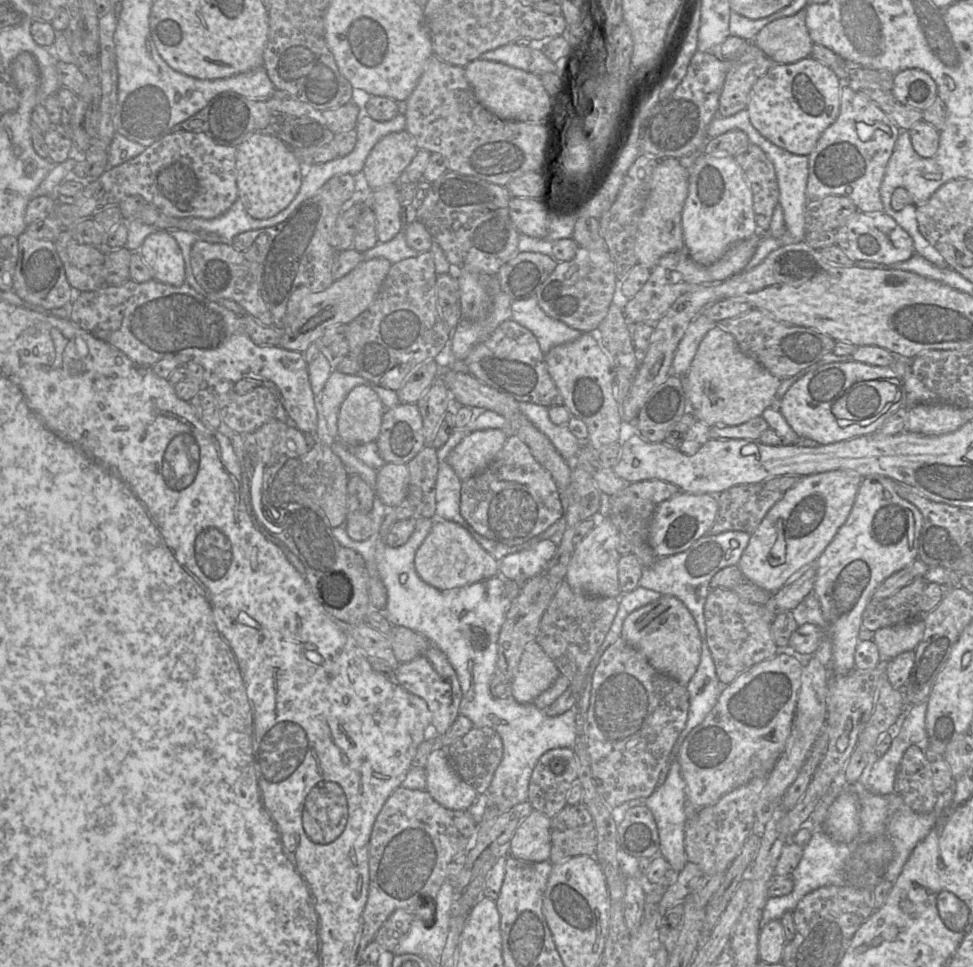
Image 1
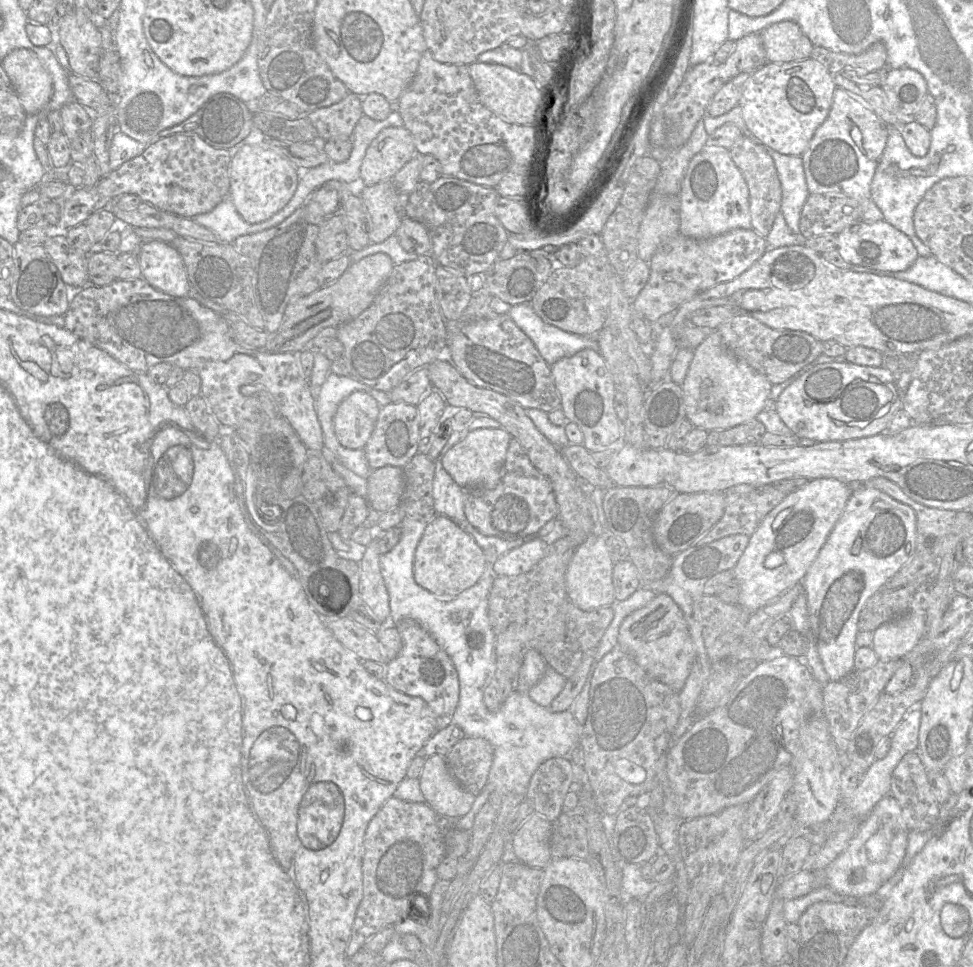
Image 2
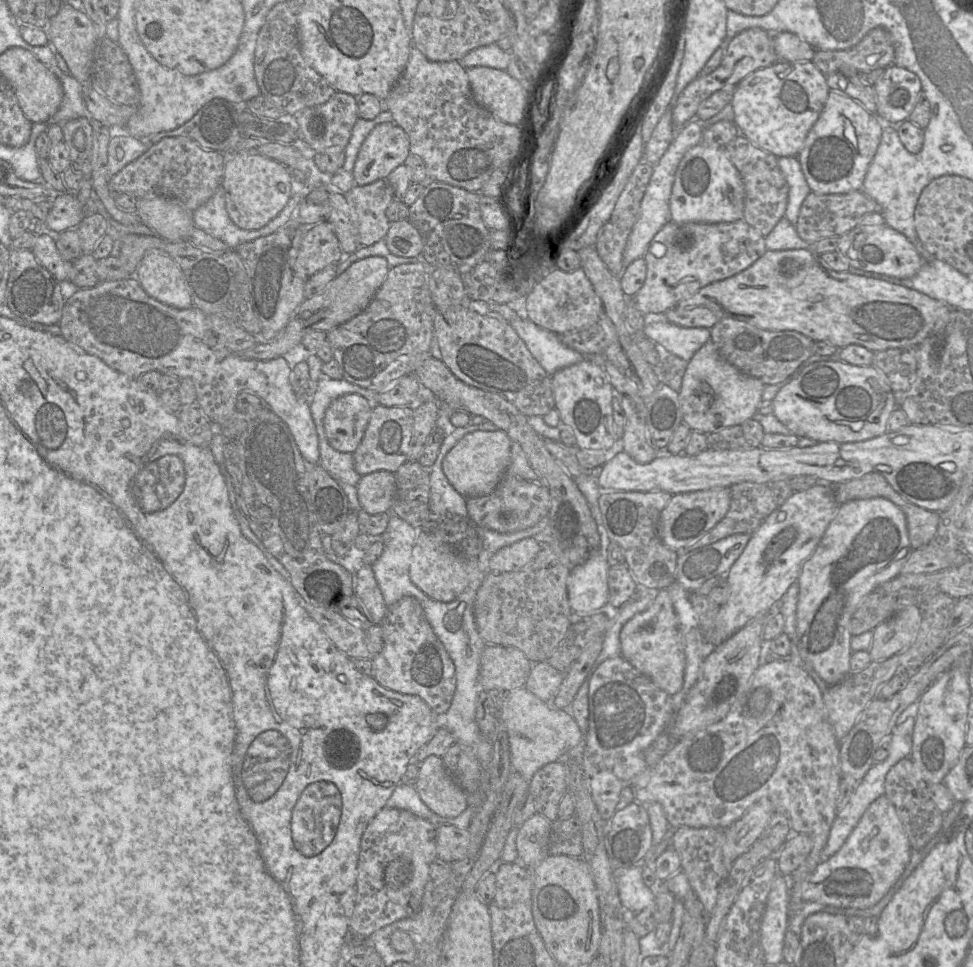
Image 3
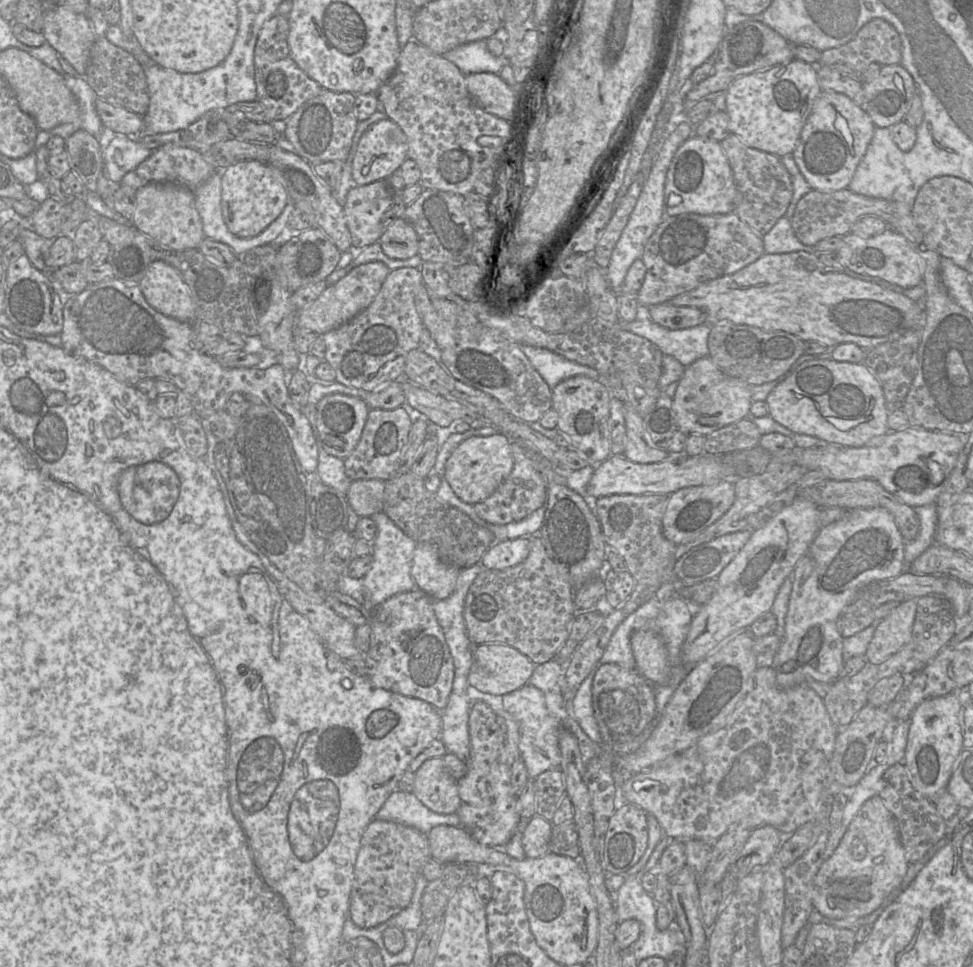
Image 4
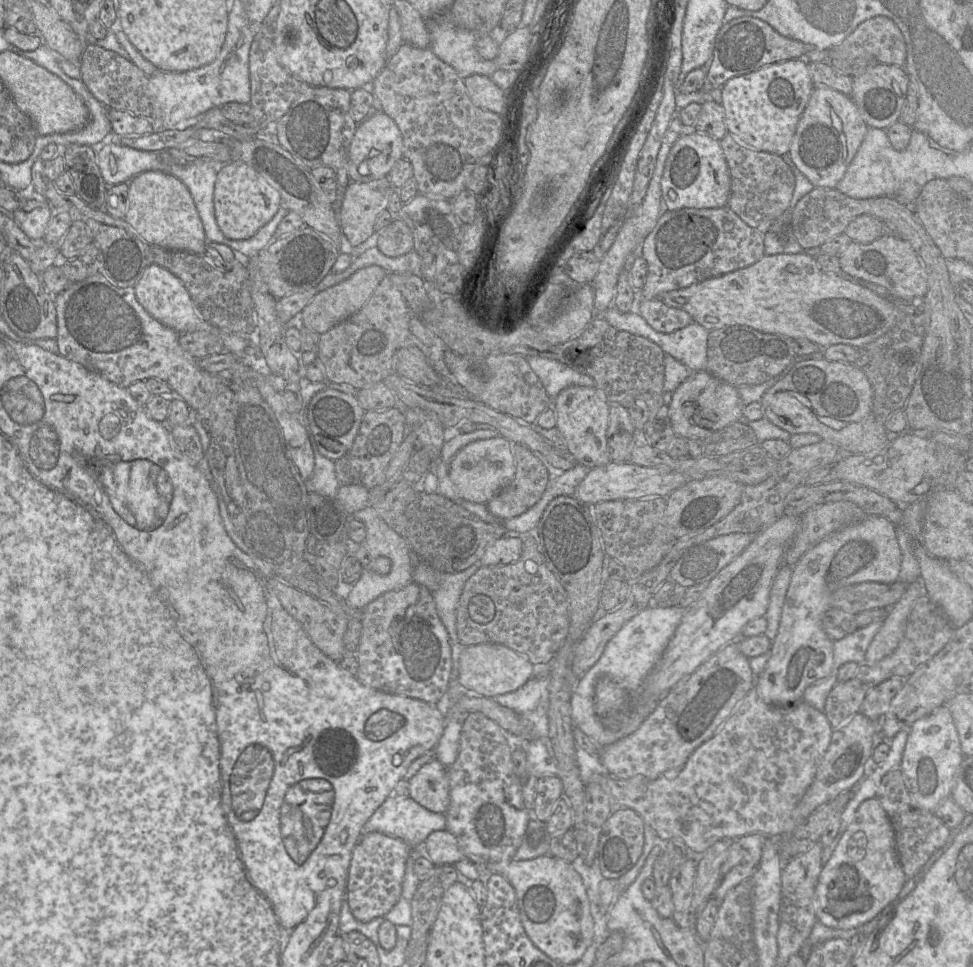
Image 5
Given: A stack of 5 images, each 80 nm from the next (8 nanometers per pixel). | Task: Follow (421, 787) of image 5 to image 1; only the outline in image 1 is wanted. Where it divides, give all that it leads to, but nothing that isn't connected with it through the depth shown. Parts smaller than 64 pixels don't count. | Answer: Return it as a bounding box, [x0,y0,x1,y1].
[426,748,478,810]

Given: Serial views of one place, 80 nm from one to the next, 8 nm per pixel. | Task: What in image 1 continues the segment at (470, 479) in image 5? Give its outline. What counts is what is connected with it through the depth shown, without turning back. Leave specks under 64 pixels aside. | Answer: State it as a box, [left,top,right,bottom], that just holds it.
[447,428,508,481]

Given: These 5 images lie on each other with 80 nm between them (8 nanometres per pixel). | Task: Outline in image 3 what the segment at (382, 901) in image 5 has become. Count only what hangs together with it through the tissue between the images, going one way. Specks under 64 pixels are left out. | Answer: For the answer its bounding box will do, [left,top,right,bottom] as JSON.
[350,809,437,939]

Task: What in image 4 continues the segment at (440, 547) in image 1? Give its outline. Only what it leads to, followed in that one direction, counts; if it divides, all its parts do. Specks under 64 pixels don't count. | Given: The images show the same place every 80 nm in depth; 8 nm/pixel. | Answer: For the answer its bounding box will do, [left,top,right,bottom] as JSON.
[411,544,460,600]

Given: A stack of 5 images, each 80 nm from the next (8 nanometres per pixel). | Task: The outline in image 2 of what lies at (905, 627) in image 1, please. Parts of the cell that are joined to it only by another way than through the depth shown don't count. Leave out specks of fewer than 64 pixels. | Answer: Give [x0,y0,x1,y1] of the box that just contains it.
[872,612,925,660]

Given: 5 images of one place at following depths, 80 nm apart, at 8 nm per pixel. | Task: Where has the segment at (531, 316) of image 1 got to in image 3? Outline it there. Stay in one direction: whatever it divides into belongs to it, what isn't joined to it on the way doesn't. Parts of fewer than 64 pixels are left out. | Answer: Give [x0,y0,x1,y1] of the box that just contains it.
[510,317,606,376]

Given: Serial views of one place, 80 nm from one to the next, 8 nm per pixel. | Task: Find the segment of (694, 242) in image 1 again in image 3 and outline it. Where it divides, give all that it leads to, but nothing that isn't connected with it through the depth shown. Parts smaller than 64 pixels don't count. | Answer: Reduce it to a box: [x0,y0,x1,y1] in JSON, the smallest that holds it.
[670,143,745,224]

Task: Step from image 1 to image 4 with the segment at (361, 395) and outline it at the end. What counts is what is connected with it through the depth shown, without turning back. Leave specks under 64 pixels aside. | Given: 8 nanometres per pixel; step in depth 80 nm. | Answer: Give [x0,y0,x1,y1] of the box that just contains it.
[316,394,370,459]

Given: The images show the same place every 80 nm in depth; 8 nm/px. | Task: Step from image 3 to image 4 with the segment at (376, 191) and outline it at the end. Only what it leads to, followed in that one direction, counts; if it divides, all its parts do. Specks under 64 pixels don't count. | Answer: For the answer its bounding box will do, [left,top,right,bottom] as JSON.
[343,179,393,248]

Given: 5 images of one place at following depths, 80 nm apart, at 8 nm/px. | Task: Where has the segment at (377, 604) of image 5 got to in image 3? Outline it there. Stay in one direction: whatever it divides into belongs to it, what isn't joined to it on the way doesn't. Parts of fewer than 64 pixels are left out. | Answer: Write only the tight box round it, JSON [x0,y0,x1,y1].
[371,596,456,717]

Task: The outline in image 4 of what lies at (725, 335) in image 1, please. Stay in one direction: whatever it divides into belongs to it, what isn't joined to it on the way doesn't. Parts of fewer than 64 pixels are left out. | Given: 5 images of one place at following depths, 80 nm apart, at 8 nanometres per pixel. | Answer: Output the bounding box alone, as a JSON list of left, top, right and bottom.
[673,356,755,436]

